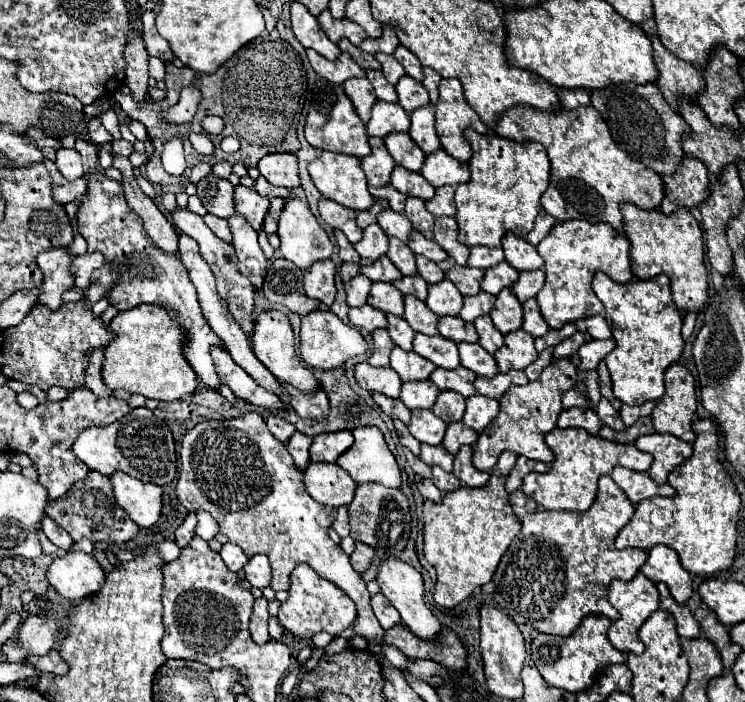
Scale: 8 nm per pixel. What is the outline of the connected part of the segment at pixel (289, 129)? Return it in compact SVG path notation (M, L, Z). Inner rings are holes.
M277 39L277 41L251 41L245 47L241 47L241 51L237 51L229 61L225 61L215 73L211 75L203 75L197 73L189 67L173 67L171 63L165 65L167 69L167 97L155 103L135 103L133 95L125 89L115 93L117 103L121 105L121 109L131 117L141 121L147 127L149 139L155 145L153 157L145 163L145 173L147 179L151 183L157 185L177 185L183 179L187 179L185 175L169 175L159 159L159 153L163 149L163 143L167 139L171 139L177 133L203 133L201 129L201 119L207 115L219 115L225 121L225 129L219 135L213 135L213 145L215 145L215 153L213 155L201 155L193 149L193 145L189 143L187 137L183 137L183 147L185 147L185 157L187 157L187 171L199 163L199 161L207 161L211 165L215 165L219 159L227 159L231 163L241 161L245 167L255 165L265 153L295 153L299 149L299 141L297 141L297 123L299 123L299 115L305 103L305 87L307 87L307 77L305 77L305 67L301 67L301 57L299 53L285 41ZM185 87L195 87L201 91L203 99L199 101L197 113L189 123L181 123L181 125L171 125L165 123L159 117L159 111L175 105L179 101L179 93ZM223 137L237 137L241 141L241 149L237 153L223 153L219 149L219 141Z

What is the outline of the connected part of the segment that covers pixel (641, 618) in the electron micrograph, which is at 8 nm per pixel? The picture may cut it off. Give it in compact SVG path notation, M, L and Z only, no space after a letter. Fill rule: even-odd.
M637 573L631 581L623 581L623 579L615 579L611 585L609 585L609 593L607 593L607 599L609 603L621 613L621 617L617 621L611 623L609 627L609 639L611 643L623 651L623 653L643 653L643 643L639 641L637 637L637 631L639 627L645 623L645 619L655 613L659 609L659 591L655 587L653 581L645 579L645 575Z

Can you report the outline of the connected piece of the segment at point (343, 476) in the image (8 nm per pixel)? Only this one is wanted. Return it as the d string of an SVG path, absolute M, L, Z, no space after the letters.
M311 461L303 471L303 483L307 493L331 507L349 505L357 483L337 463L315 463Z

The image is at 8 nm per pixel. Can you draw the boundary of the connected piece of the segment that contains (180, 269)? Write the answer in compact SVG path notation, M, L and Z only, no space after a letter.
M103 173L87 175L87 193L79 199L77 209L77 227L79 233L85 237L89 251L101 251L107 261L123 261L125 255L133 253L133 273L121 273L119 283L107 295L109 303L119 307L121 311L133 309L135 305L141 303L155 303L173 311L173 315L177 315L177 319L189 331L189 341L185 347L187 361L191 363L203 385L217 389L221 381L215 371L211 347L213 345L221 347L223 343L221 339L217 339L217 335L213 335L211 327L205 323L205 317L201 315L197 293L189 279L189 271L185 269L185 265L177 255L163 251L147 237L143 221L127 207L123 187L119 181L113 181Z

